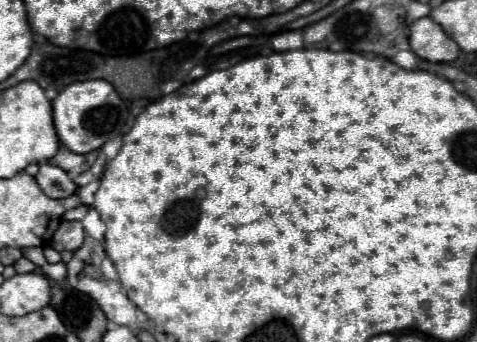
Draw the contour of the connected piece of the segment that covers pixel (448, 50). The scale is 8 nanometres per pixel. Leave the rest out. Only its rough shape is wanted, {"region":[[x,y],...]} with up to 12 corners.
{"region":[[427,16],[411,24],[421,60],[453,62],[459,46]]}

